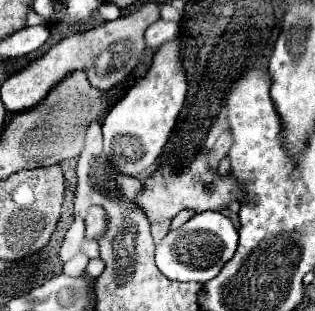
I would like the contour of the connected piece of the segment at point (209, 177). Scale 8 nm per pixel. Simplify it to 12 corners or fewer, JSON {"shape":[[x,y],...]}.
{"shape":[[198,155],[182,171],[158,167],[140,207],[150,223],[182,209],[222,211],[240,199],[236,179]]}

